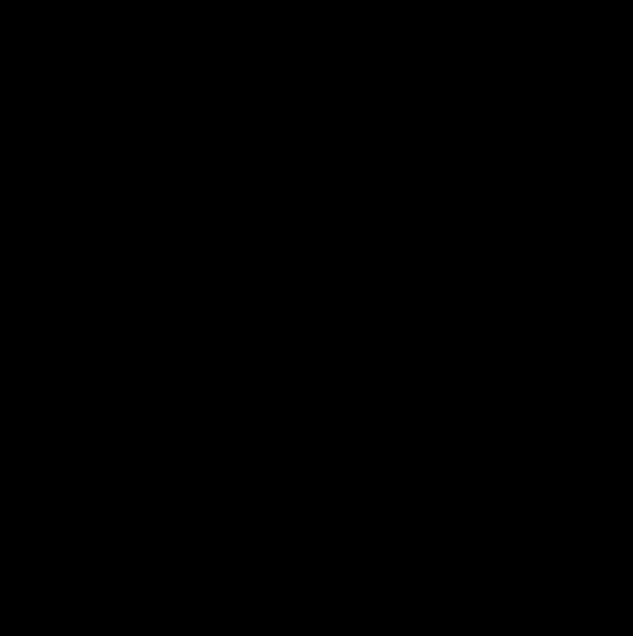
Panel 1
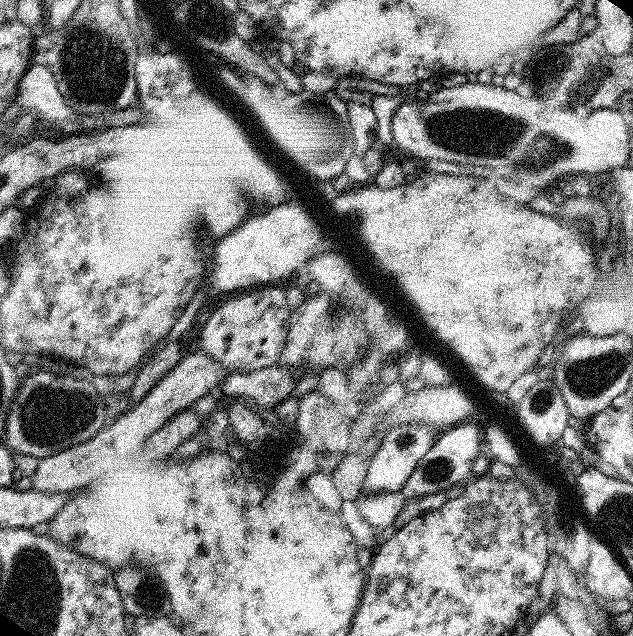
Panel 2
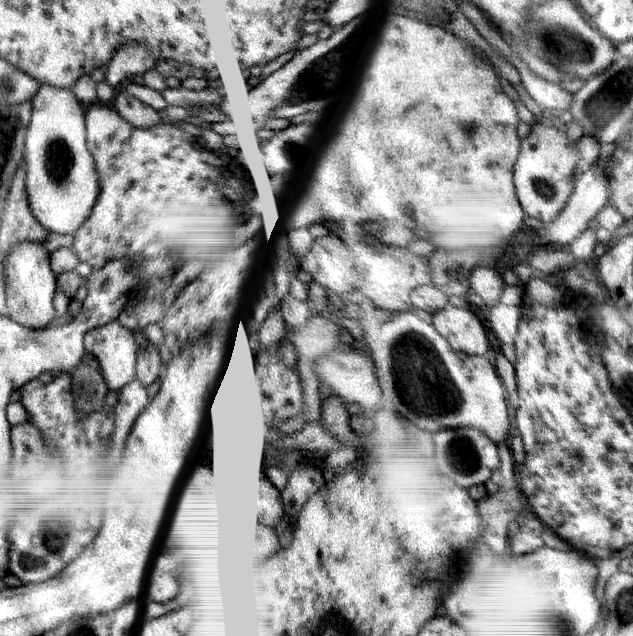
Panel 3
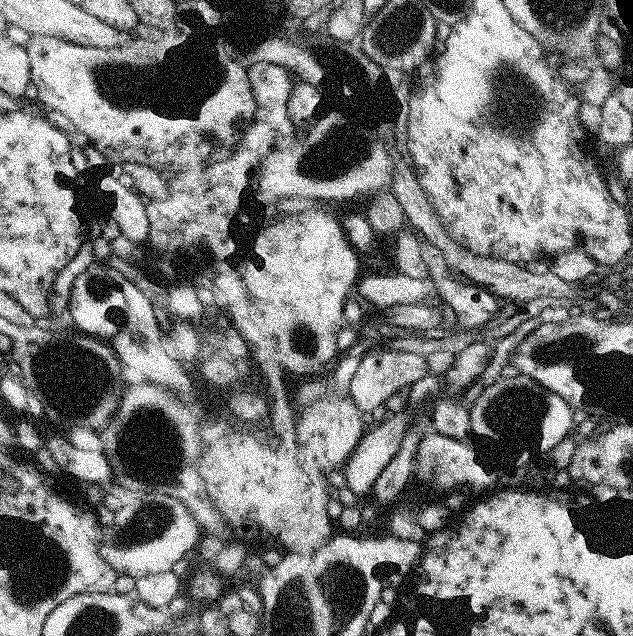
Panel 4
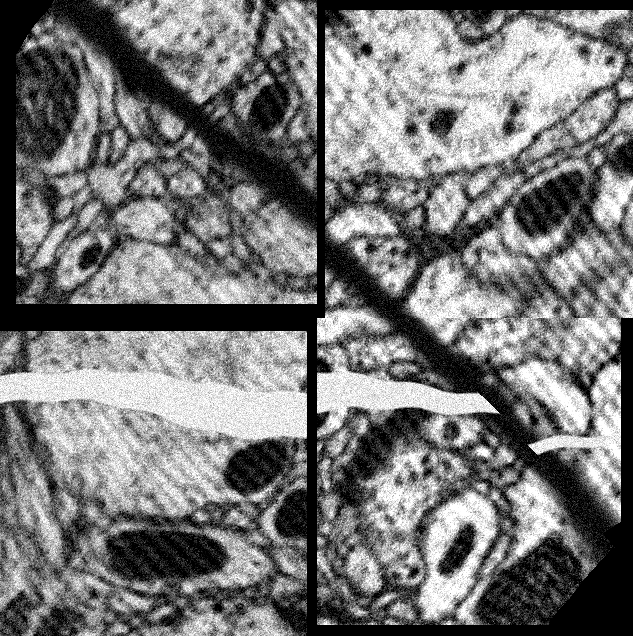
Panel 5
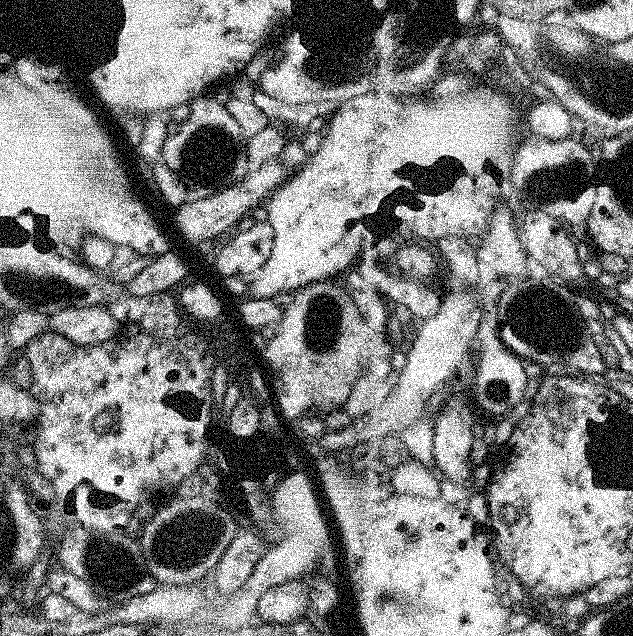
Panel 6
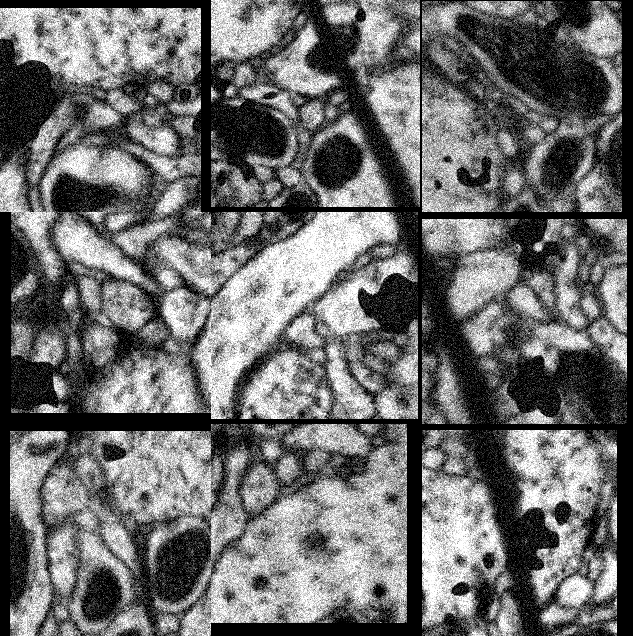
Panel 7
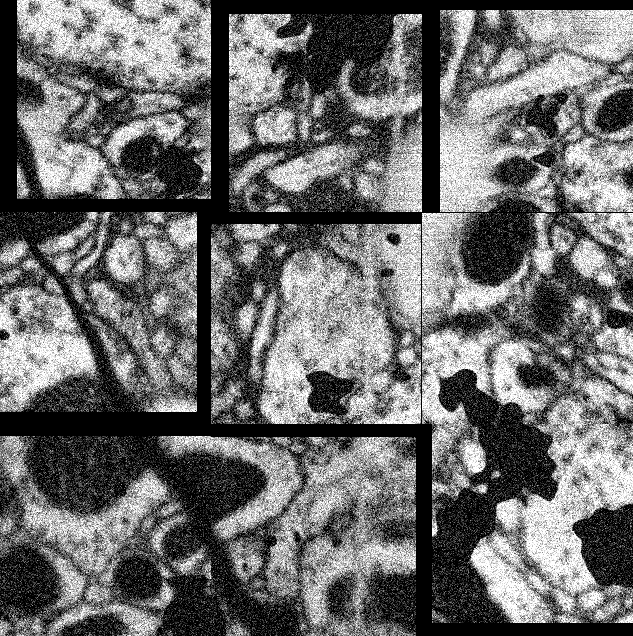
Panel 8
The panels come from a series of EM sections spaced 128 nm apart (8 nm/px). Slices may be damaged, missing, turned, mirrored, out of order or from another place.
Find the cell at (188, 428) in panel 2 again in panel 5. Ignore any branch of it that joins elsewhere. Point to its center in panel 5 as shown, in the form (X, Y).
(444, 207)

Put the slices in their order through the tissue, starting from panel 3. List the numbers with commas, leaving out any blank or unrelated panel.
3, 5, 7, 2, 6, 4, 8

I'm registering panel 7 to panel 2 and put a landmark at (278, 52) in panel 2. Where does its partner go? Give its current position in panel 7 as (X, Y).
(159, 101)

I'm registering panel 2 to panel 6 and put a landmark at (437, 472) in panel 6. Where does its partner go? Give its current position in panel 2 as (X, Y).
(351, 504)

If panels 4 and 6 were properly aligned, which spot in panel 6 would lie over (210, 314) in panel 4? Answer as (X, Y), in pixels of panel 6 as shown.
(410, 350)

